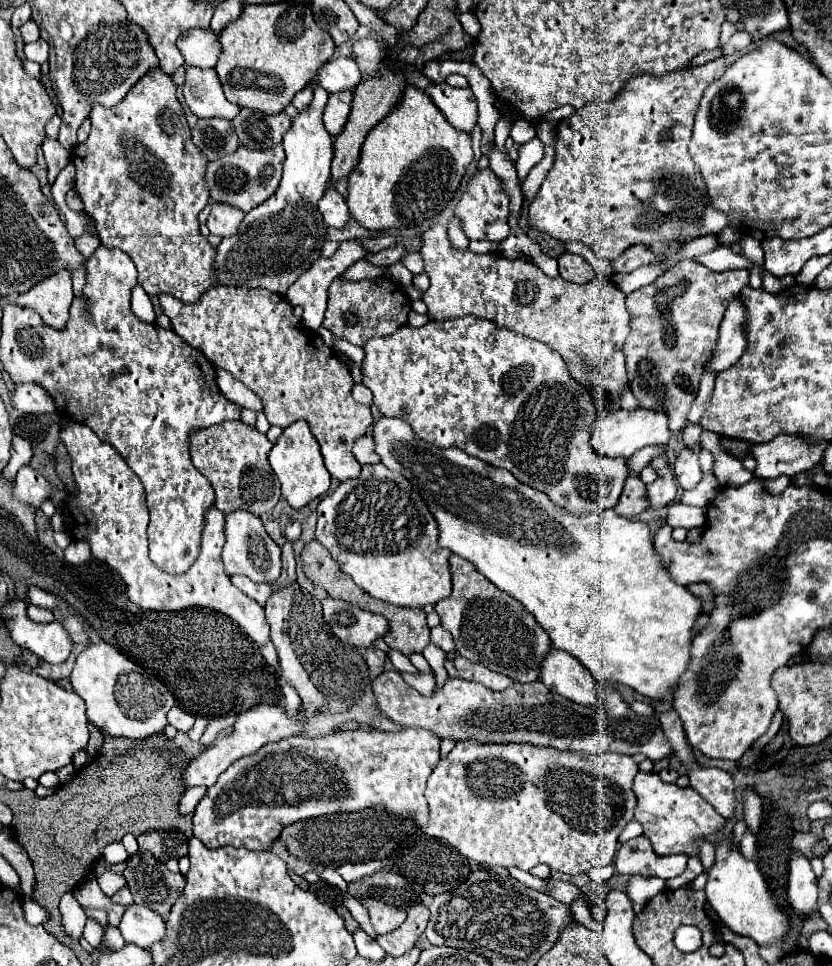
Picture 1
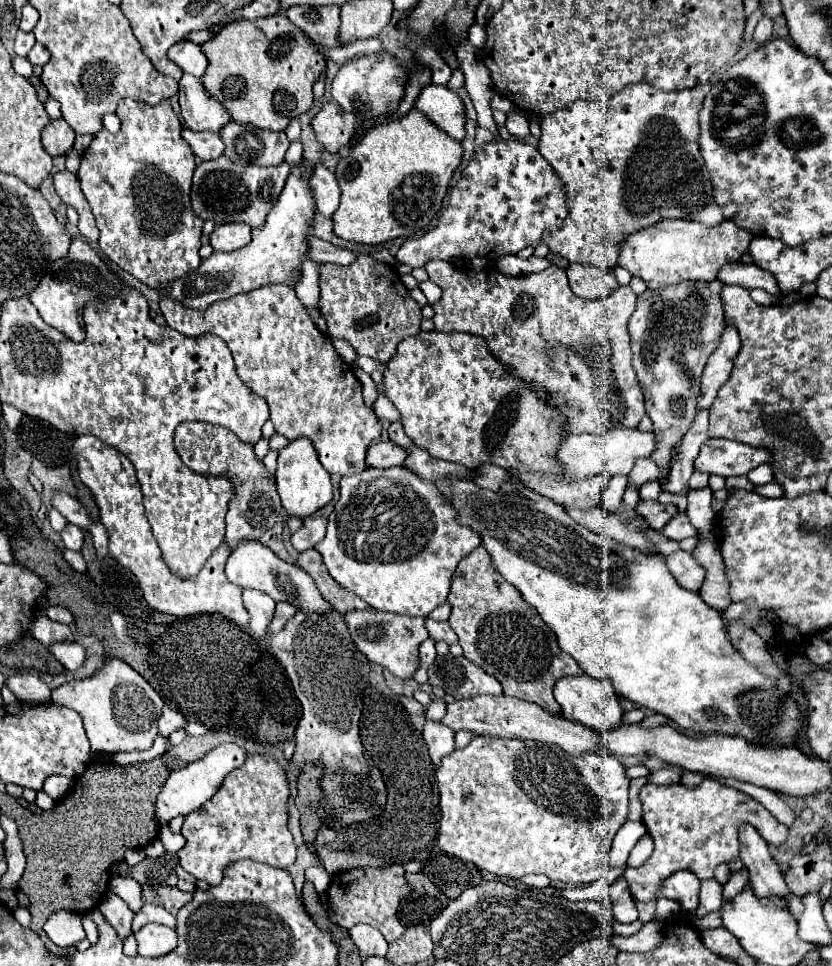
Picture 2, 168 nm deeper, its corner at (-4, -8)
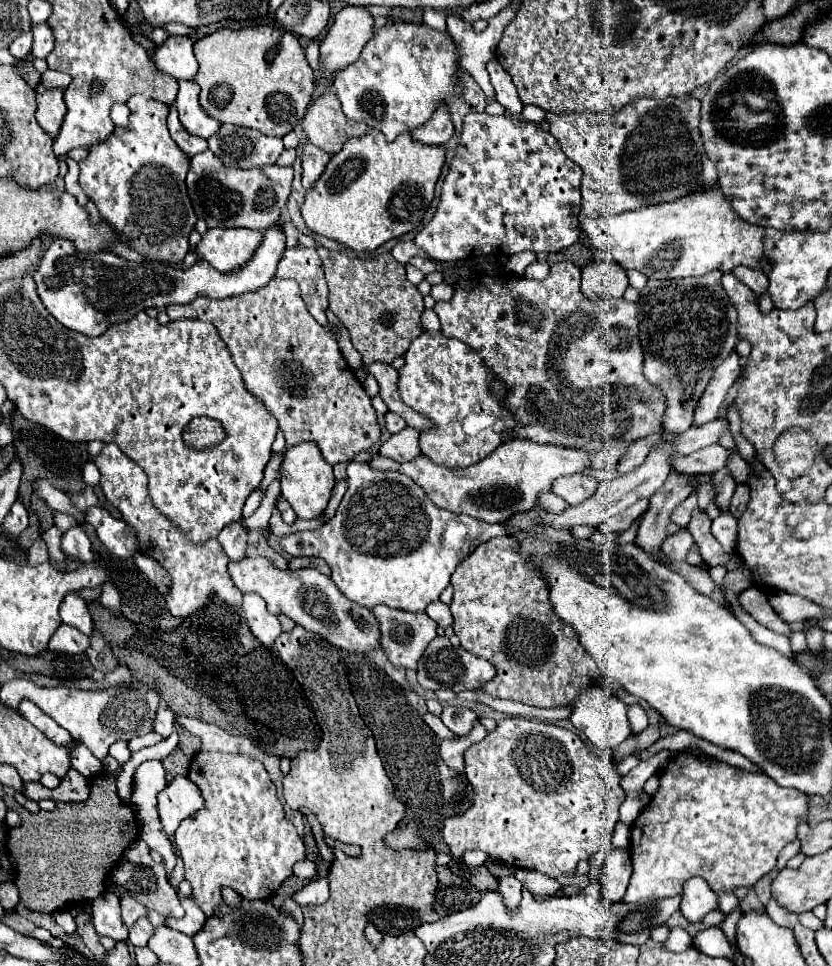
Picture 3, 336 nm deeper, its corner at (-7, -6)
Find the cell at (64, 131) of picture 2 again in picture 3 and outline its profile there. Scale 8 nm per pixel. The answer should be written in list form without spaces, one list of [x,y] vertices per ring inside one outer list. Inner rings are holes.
[[[39,83],[35,87],[37,121],[53,137],[59,133],[59,127],[61,127],[63,117],[67,113],[65,101],[63,101],[63,93],[65,91],[59,91],[55,87],[45,87],[43,83]]]

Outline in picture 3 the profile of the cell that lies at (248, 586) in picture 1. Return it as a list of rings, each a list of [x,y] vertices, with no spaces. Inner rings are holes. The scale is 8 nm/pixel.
[[[247,593],[243,597],[243,611],[251,633],[263,645],[271,647],[275,639],[281,635],[281,625],[279,625],[279,619],[267,611],[263,597],[259,597],[257,593]]]

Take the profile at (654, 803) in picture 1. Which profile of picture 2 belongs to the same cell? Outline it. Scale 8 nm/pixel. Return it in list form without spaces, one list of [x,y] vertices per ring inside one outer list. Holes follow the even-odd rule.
[[[704,779],[698,787],[686,789],[684,785],[654,785],[648,783],[640,789],[642,821],[648,833],[654,837],[652,857],[636,869],[626,869],[624,879],[628,881],[630,893],[640,901],[656,899],[654,891],[660,881],[678,869],[692,871],[698,879],[710,879],[716,865],[728,863],[740,853],[738,825],[750,823],[758,833],[772,845],[782,845],[788,835],[788,827],[778,823],[776,817],[766,811],[758,801],[742,791],[726,787],[714,779]]]

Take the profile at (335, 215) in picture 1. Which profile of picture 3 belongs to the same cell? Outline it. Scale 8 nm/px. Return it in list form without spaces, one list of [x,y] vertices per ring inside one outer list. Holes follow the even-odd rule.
[[[309,141],[303,145],[303,153],[301,153],[301,161],[303,161],[303,177],[301,183],[305,189],[311,189],[313,183],[319,179],[319,175],[325,171],[325,165],[329,163],[329,155],[325,151],[321,151],[319,147],[311,145]]]

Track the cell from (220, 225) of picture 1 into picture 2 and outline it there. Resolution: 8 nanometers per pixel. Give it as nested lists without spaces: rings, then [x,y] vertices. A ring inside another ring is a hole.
[[[222,223],[210,235],[210,245],[214,251],[236,251],[250,243],[250,229],[246,223]]]

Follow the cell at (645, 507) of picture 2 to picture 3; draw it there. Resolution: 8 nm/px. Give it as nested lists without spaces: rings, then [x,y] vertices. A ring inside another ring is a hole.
[[[691,493],[691,495],[673,511],[671,521],[677,523],[677,525],[681,525],[681,527],[687,527],[687,523],[691,521],[691,513],[693,513],[695,507],[697,507],[697,493]]]

